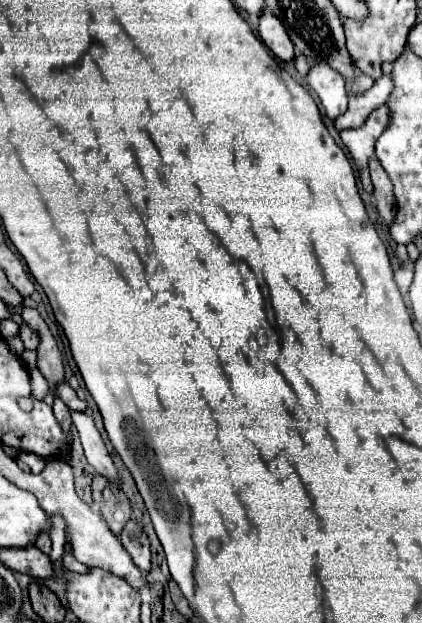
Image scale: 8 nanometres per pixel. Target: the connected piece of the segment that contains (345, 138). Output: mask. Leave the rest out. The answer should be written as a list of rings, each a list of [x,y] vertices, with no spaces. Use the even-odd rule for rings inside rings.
[[[382,105],[376,111],[372,111],[372,115],[368,115],[364,125],[360,125],[358,129],[340,131],[342,143],[350,151],[352,159],[356,163],[360,181],[368,193],[372,191],[372,183],[370,183],[370,175],[368,175],[368,159],[374,155],[374,143],[386,127],[388,127],[388,107]]]

